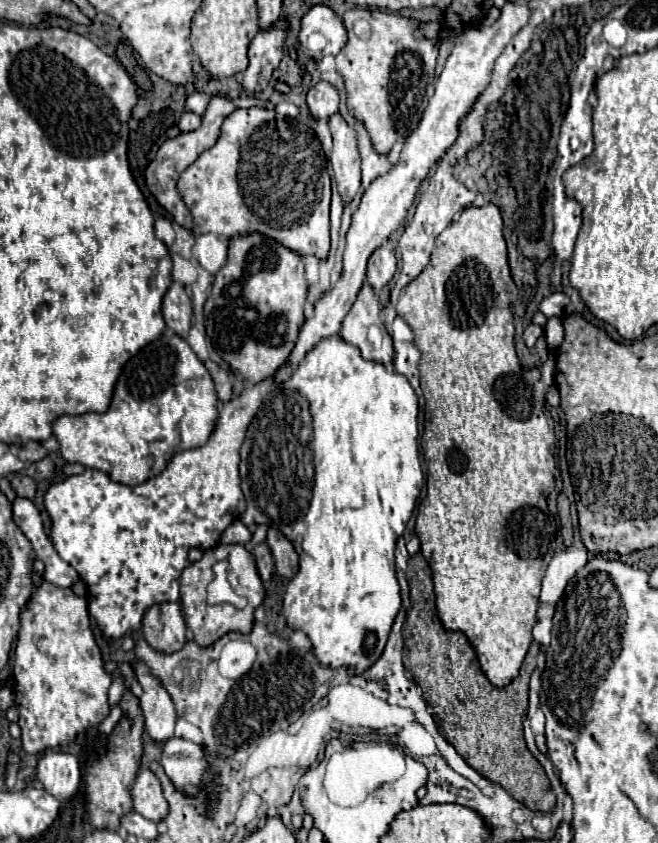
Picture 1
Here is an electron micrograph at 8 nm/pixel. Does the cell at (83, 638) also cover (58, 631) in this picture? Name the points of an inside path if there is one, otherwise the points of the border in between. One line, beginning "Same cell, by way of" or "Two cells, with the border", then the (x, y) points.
Same cell, by way of (70, 636)

